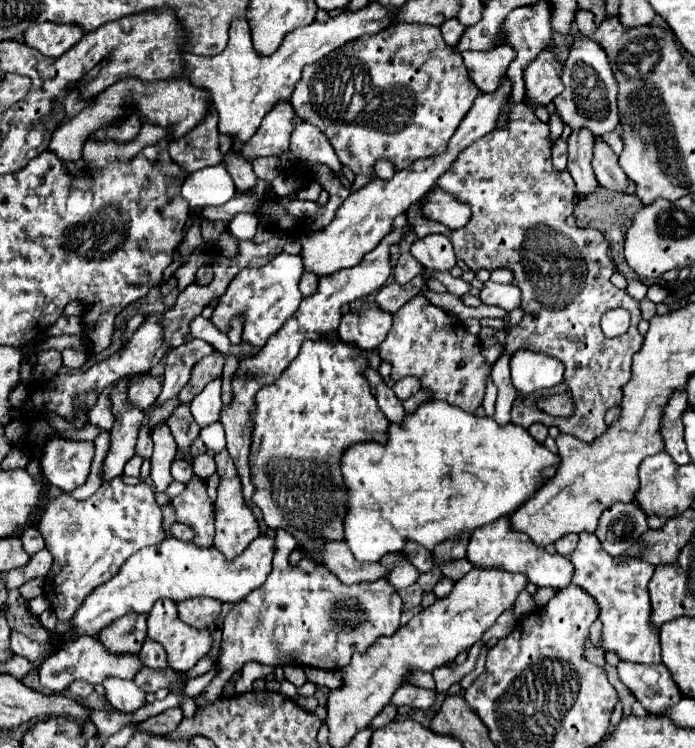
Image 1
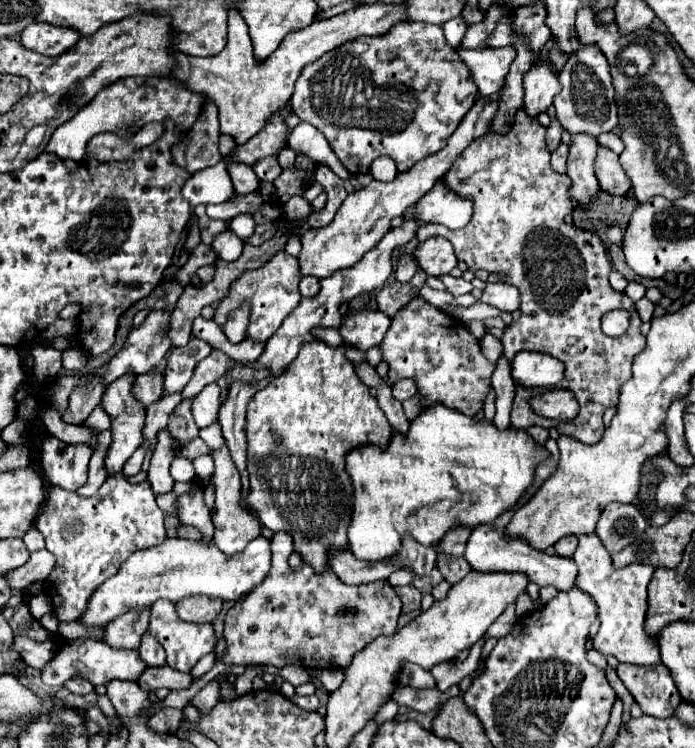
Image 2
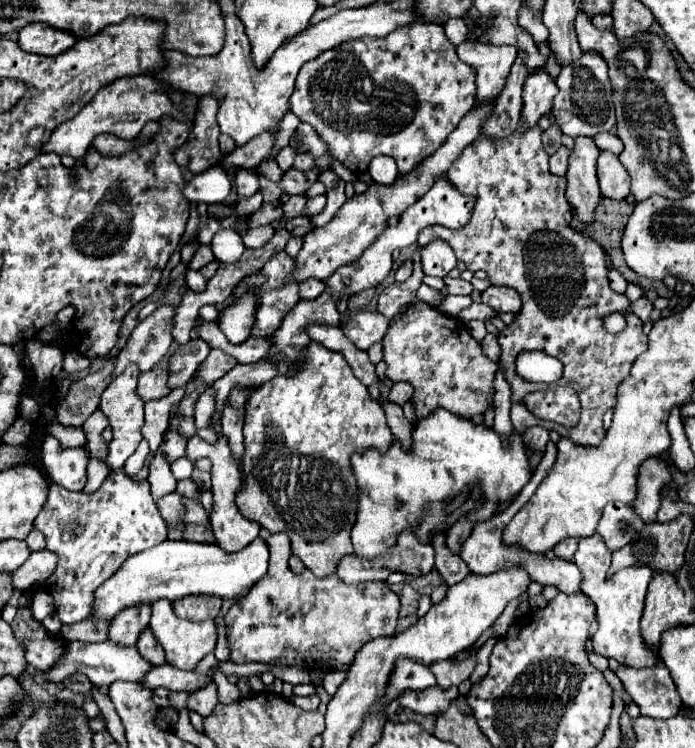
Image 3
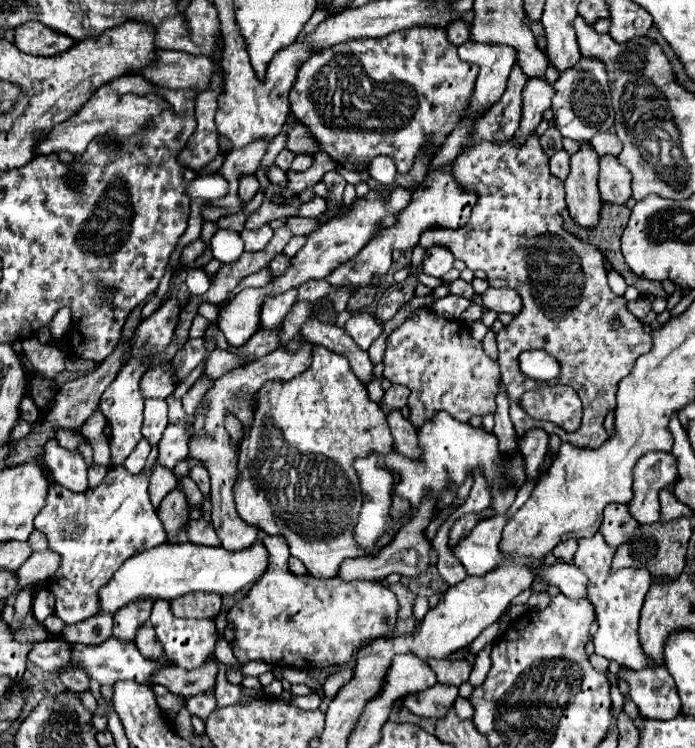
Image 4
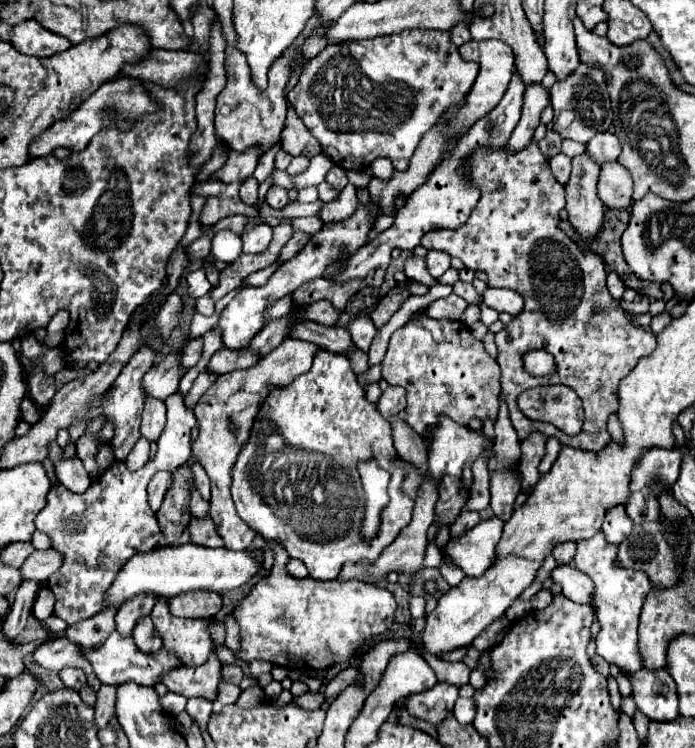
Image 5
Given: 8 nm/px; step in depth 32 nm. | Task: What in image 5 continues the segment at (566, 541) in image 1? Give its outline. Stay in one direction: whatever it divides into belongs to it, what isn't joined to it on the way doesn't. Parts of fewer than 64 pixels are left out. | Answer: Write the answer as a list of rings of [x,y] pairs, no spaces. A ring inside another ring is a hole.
[[[564,542],[564,544],[558,544],[552,550],[552,556],[554,556],[556,564],[568,564],[574,558],[574,552],[576,552],[576,544],[574,542]]]

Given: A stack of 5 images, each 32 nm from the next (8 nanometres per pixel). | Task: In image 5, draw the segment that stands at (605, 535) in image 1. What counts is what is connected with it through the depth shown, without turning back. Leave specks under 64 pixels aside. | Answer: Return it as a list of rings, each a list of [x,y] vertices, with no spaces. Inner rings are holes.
[[[614,506],[612,510],[608,510],[606,520],[602,524],[602,530],[608,538],[608,542],[612,544],[620,544],[624,538],[630,536],[632,532],[632,520],[624,514],[624,506]]]

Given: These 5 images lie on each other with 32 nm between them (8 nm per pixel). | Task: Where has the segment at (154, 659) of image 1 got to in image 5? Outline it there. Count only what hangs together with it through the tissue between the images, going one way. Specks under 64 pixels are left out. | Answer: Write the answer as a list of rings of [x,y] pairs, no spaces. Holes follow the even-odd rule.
[[[150,618],[148,620],[140,620],[140,624],[136,624],[136,630],[132,632],[132,638],[134,638],[136,646],[142,652],[156,652],[162,646],[160,634],[156,632],[156,628],[154,628]]]

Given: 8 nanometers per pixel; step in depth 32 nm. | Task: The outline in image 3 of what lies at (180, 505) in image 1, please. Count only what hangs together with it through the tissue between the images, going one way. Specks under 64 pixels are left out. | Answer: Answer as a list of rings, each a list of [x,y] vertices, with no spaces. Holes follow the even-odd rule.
[[[184,498],[184,506],[186,506],[186,514],[184,514],[184,522],[186,522],[186,524],[206,524],[206,526],[210,526],[208,514],[206,514],[206,510],[202,508],[200,500]]]

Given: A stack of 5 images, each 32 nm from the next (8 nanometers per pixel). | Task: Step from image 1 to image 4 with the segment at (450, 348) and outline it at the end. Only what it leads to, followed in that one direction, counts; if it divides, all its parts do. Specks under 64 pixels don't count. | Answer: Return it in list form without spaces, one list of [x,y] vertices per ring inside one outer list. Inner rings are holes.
[[[420,308],[388,336],[384,378],[392,384],[408,386],[408,420],[416,430],[440,410],[452,414],[460,422],[496,412],[498,362],[486,356],[482,342],[474,340],[464,325],[466,323],[459,320],[438,318],[430,314],[428,308]]]

